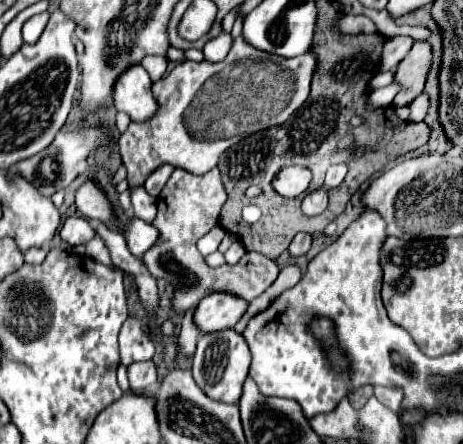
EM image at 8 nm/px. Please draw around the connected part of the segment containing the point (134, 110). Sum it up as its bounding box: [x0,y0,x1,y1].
[112,65,158,121]

